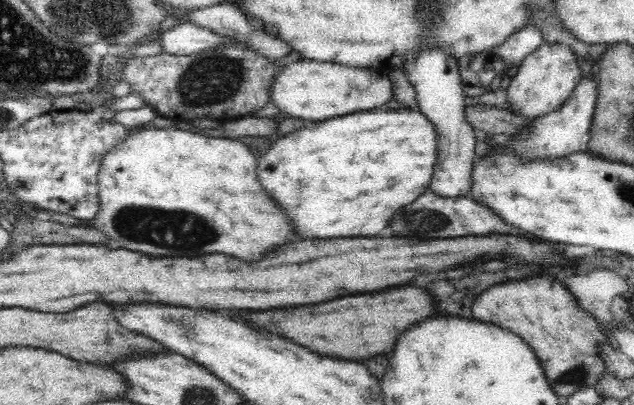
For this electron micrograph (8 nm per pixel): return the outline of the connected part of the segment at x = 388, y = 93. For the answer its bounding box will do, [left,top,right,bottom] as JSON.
[269,59,393,122]

